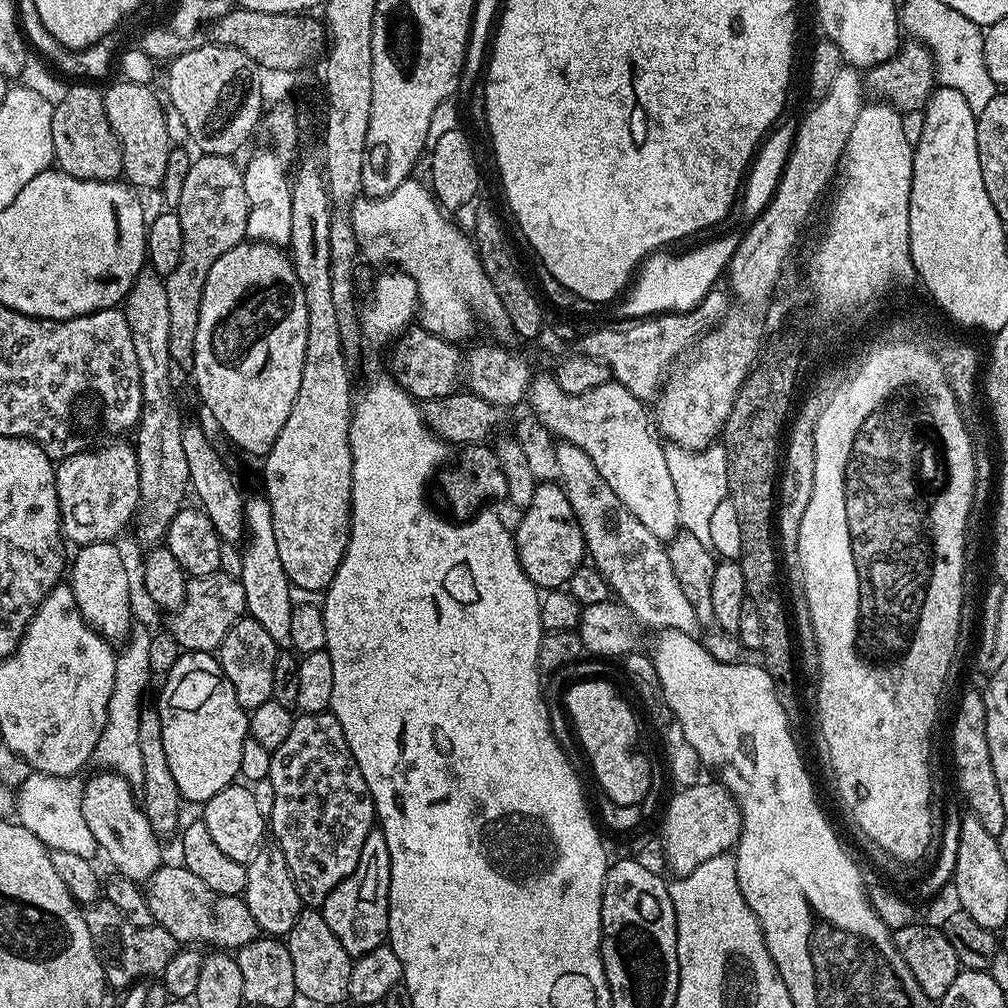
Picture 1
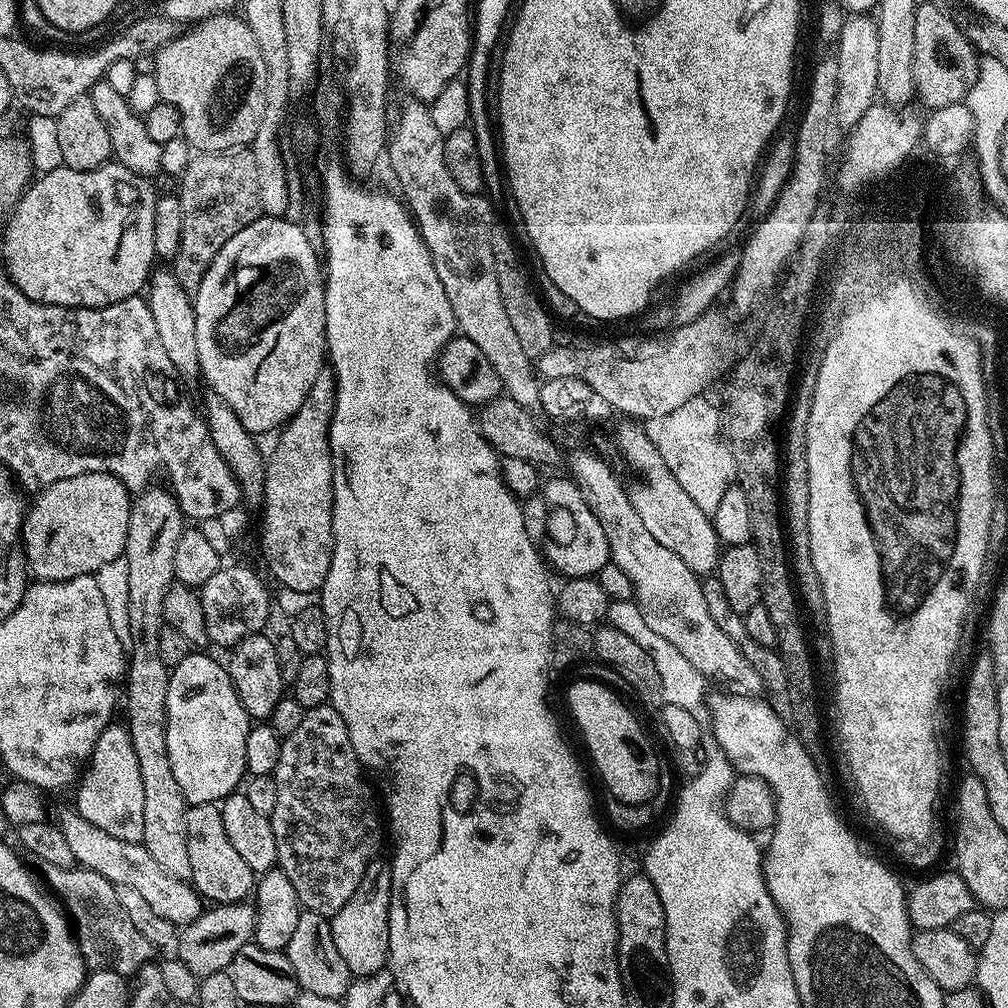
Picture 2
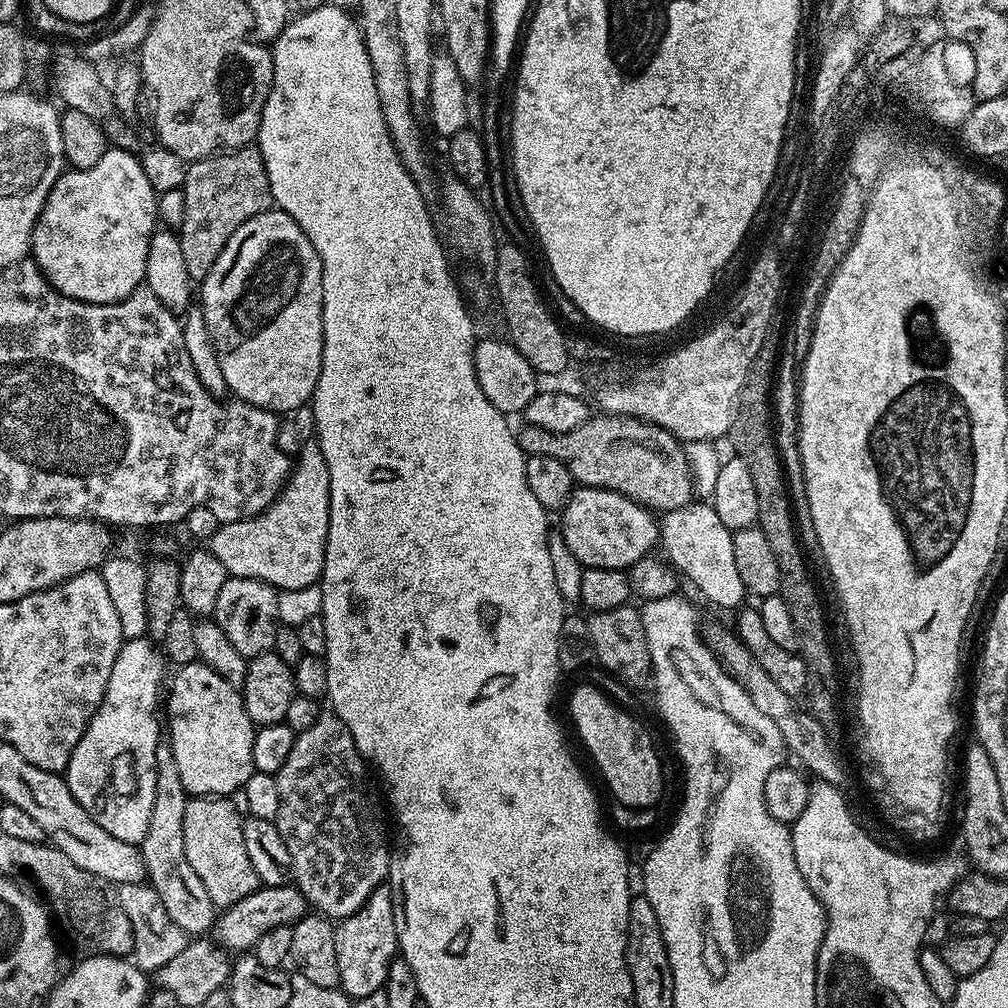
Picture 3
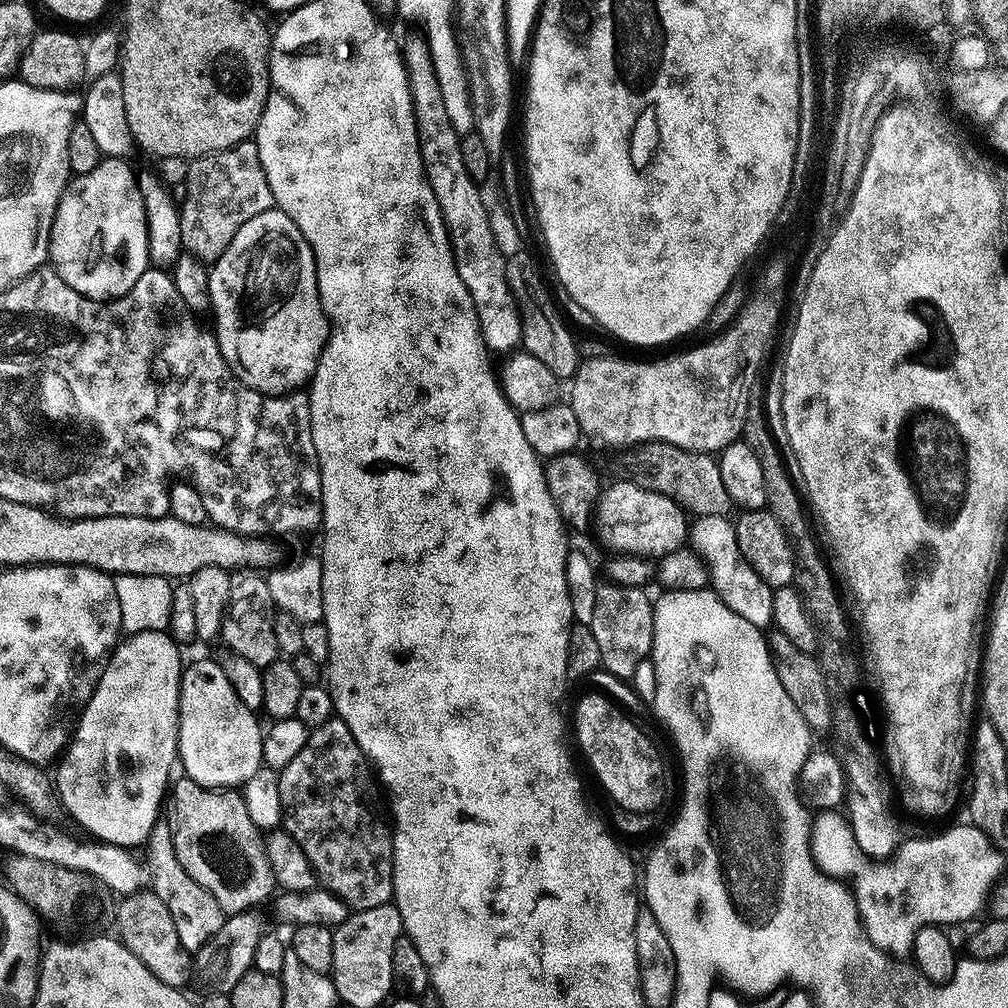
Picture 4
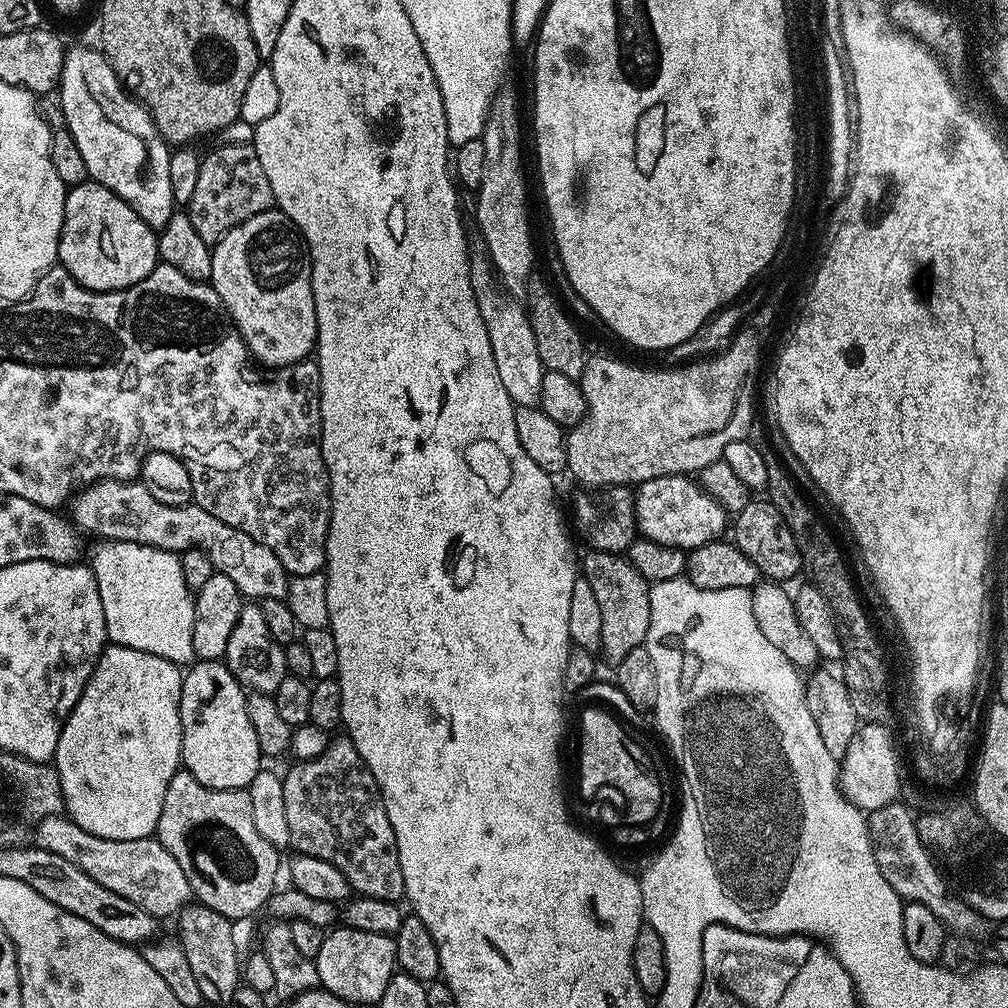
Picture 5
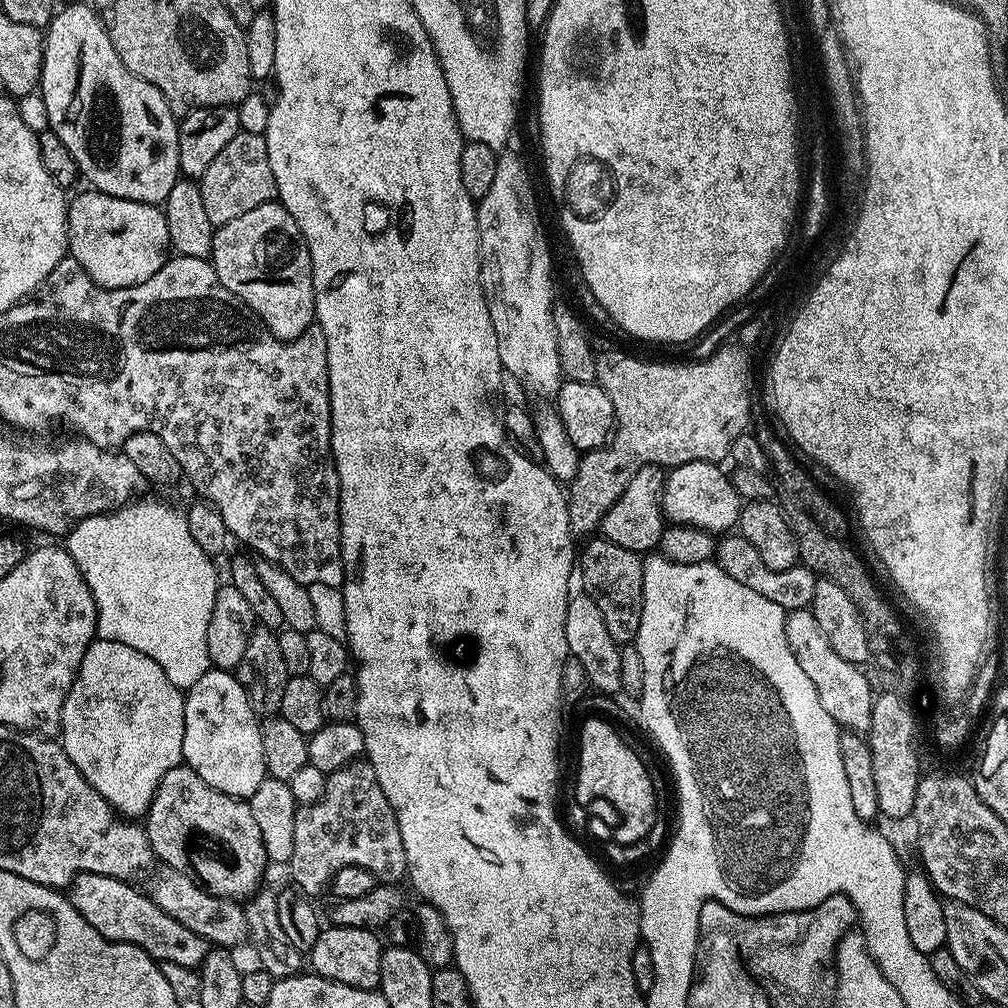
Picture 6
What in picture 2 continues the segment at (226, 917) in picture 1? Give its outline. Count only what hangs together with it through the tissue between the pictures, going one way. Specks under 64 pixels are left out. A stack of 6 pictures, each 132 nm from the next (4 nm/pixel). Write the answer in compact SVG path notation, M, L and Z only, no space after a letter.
M72 806L61 810L58 823L79 867L96 871L115 886L131 886L153 908L154 914L166 918L166 922L185 926L199 918L202 913L200 893L189 881L174 878L174 874L166 874L166 870L154 862L150 850L146 850L143 843L122 842L122 838L114 838L114 834L98 830L94 822L86 822L86 818L82 818L82 814Z

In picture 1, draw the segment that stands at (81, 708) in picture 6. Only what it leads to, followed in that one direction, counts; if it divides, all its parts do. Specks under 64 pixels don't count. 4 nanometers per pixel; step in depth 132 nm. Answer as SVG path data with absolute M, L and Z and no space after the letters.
M100 770L95 774L97 776L87 777L84 785L82 818L86 818L90 834L94 834L97 845L108 855L109 862L116 867L113 869L127 880L146 882L162 863L161 841L150 826L143 807L138 803L133 785L117 772Z

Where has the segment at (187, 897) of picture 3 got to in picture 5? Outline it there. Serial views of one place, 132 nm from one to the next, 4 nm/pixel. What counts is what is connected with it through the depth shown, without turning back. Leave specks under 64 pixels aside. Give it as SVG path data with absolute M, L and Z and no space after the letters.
M189 906L183 909L179 913L179 920L178 943L190 962L190 970L194 970L198 990L202 990L209 1005L211 1003L228 1005L230 998L234 998L237 988L242 984L242 960L241 957L236 957L236 936L232 933L233 921L203 906Z

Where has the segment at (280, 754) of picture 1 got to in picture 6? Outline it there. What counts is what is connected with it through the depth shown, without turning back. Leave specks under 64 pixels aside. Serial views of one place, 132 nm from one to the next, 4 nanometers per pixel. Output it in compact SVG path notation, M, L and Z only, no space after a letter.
M361 758L353 760L352 763L342 766L336 772L327 773L324 784L324 793L321 794L320 800L316 800L313 804L308 804L299 809L294 818L294 854L290 861L290 869L292 868L292 880L297 889L303 895L309 898L316 898L320 891L327 889L331 885L332 880L338 874L338 870L342 870L346 866L362 866L366 870L370 870L370 874L376 876L377 881L399 885L401 881L407 877L408 863L406 862L406 846L402 846L402 830L398 830L398 818L394 814L394 810L390 806L390 802L386 802L386 794L382 794L382 786L378 786L378 778L374 774L374 770L368 765L367 759Z

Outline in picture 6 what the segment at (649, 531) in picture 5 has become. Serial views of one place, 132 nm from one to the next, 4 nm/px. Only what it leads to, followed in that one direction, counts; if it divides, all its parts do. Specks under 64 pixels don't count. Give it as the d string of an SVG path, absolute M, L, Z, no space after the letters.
M703 460L671 469L665 475L664 492L660 495L665 521L704 528L713 534L731 533L740 523L742 501L734 490L731 475L720 468L723 467L719 463Z

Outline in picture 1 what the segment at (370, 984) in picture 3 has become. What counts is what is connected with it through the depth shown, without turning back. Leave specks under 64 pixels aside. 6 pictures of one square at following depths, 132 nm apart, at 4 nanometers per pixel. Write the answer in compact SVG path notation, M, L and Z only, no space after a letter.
M373 830L362 846L362 858L354 874L350 874L326 898L322 906L326 926L334 930L334 938L342 942L342 950L355 958L381 947L388 935L388 891L390 890L390 850L383 832Z

